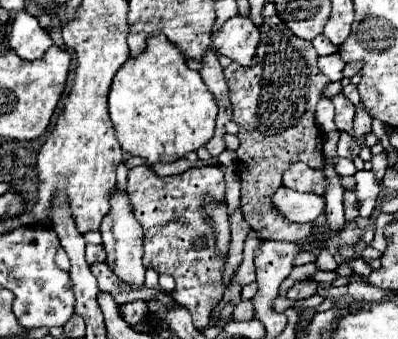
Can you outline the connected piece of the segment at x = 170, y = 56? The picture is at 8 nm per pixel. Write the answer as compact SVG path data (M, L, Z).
M164 35L150 37L148 41L150 43L146 51L136 59L128 59L124 67L116 73L108 95L108 107L110 107L110 117L116 129L116 137L122 145L122 151L134 157L142 157L146 165L152 167L156 163L178 161L190 151L198 151L202 145L206 145L214 133L218 107L216 107L214 95L206 91L206 85L202 83L200 73L188 69L180 51L174 45L170 45L170 41Z

